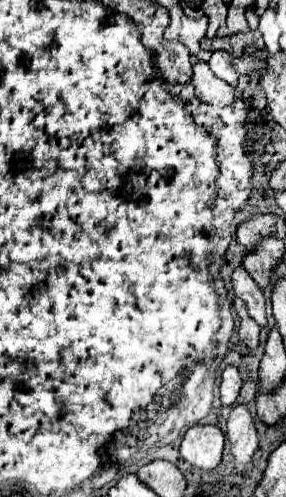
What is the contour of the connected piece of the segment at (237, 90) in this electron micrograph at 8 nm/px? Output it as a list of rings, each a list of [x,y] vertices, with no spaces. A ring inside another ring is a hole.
[[[197,62],[193,66],[193,84],[195,84],[195,94],[199,96],[199,100],[215,104],[215,106],[227,106],[233,102],[233,98],[241,96],[241,90],[247,84],[247,78],[241,76],[239,84],[235,88],[231,88],[227,82],[219,80],[211,70],[207,62]]]

